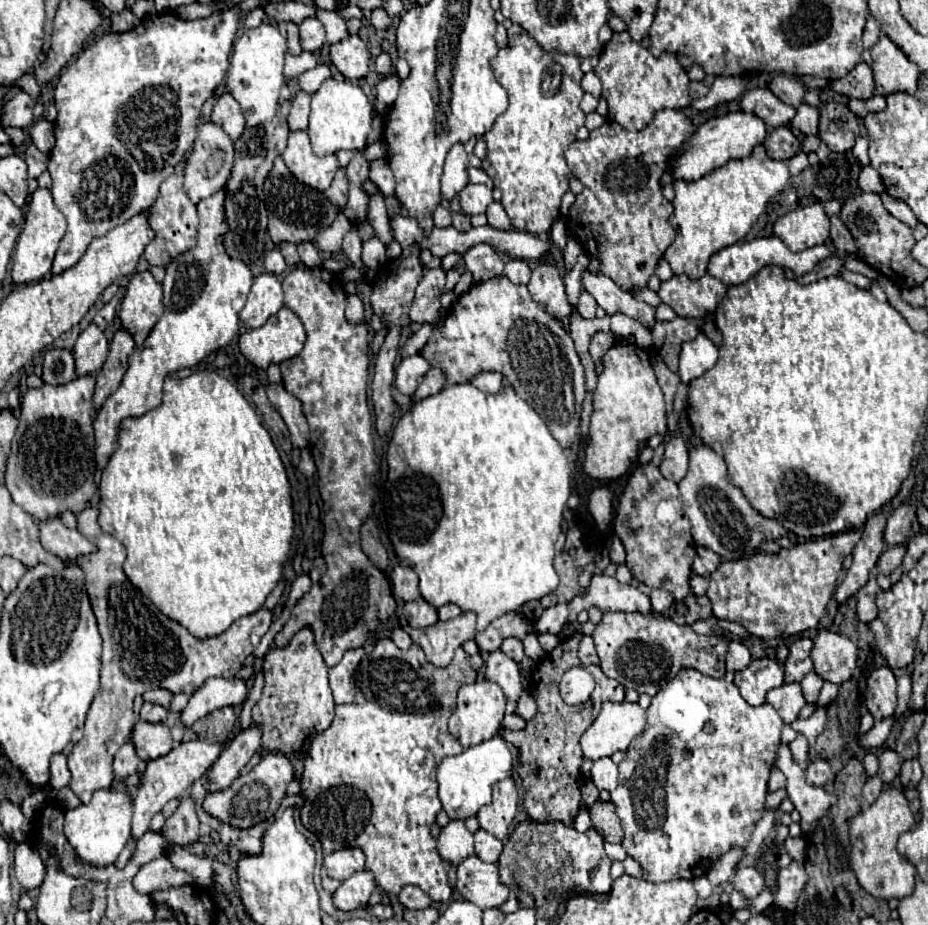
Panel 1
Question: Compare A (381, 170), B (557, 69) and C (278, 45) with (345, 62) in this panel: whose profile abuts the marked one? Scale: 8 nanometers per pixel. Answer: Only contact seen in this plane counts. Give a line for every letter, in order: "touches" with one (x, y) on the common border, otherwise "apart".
A: apart
B: apart
C: apart

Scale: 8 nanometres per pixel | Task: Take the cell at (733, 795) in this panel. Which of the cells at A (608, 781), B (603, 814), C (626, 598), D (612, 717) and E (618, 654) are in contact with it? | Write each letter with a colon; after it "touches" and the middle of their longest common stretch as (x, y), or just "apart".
A: touches (618, 778)
B: touches (619, 820)
C: apart
D: touches (640, 733)
E: touches (689, 668)

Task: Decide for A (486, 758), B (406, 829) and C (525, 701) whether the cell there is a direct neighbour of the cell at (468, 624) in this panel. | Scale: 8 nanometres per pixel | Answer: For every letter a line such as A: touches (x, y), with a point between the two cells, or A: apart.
A: apart
B: touches (431, 662)
C: apart

